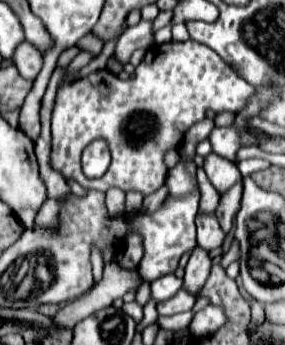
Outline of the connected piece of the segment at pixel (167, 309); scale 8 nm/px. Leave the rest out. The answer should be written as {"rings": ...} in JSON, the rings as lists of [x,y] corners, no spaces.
{"rings":[[[179,290],[171,300],[165,300],[165,303],[157,304],[157,312],[161,316],[171,316],[171,314],[177,314],[177,312],[191,310],[193,304],[195,304],[195,298],[189,292]]]}

